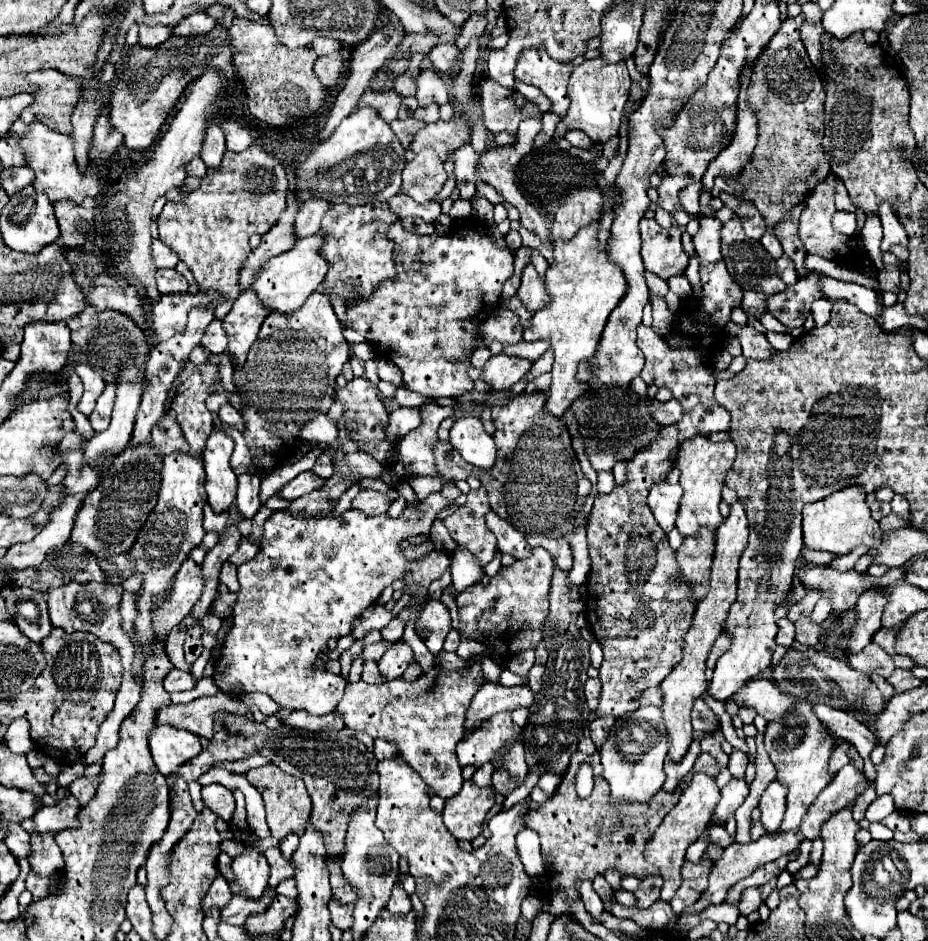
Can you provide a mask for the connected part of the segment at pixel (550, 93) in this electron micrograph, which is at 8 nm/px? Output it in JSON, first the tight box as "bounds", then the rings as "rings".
{"bounds":[514,49,570,117],"rings":[[[546,49],[524,51],[518,59],[514,75],[524,83],[536,85],[552,101],[552,113],[564,117],[570,105],[570,98],[567,95],[570,65],[554,61],[544,51]]]}

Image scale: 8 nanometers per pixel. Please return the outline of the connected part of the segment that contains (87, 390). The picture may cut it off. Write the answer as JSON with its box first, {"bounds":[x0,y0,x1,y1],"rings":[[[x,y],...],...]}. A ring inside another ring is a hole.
{"bounds":[74,363,104,415],"rings":[[[86,363],[76,365],[74,371],[78,373],[78,377],[84,383],[84,395],[78,401],[78,411],[82,411],[84,415],[90,415],[92,409],[94,409],[96,399],[100,397],[102,389],[104,389],[104,377],[102,377],[102,373],[98,369],[94,369],[94,367],[86,365]]]}

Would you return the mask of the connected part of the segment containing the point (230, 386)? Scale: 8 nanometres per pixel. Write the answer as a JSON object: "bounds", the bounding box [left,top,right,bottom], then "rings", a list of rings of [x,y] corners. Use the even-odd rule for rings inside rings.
{"bounds":[218,353,236,392],"rings":[[[218,353],[218,369],[221,381],[226,390],[230,392],[236,392],[236,386],[233,383],[233,365],[226,353]]]}

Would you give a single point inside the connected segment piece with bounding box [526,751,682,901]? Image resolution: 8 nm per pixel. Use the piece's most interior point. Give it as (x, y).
(580, 840)

